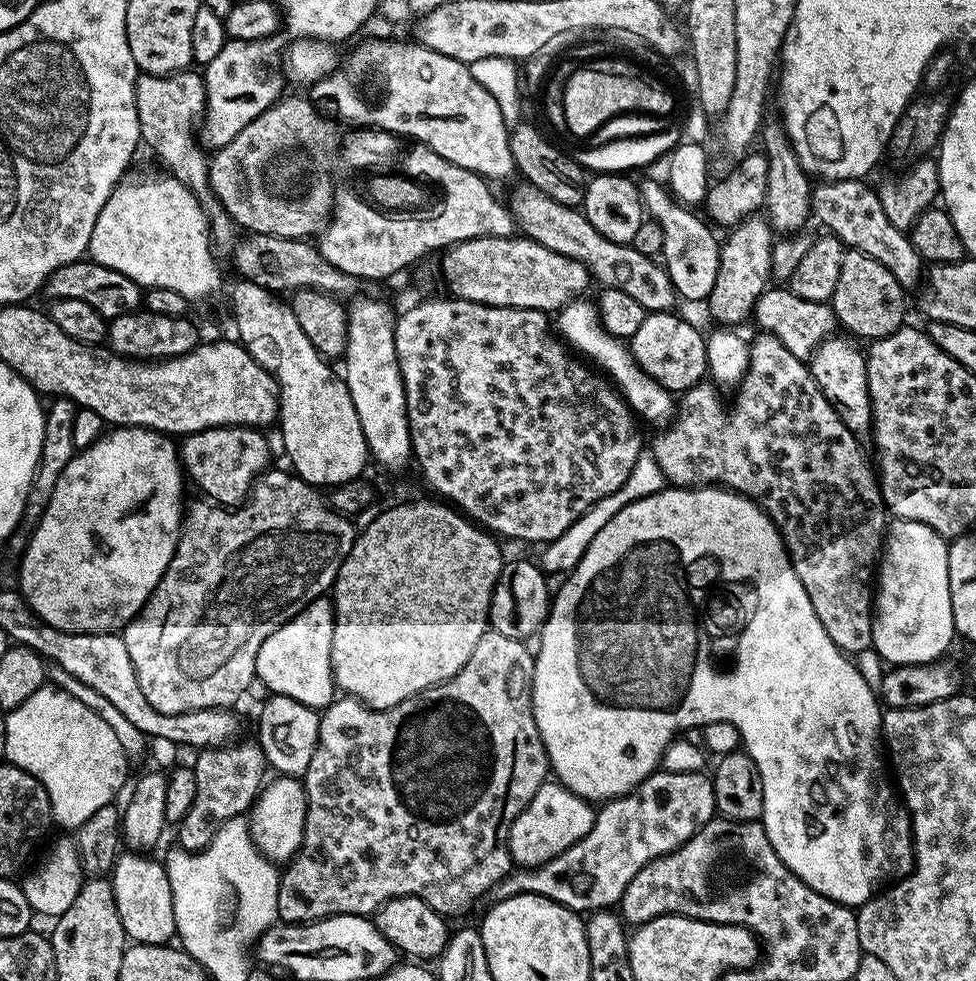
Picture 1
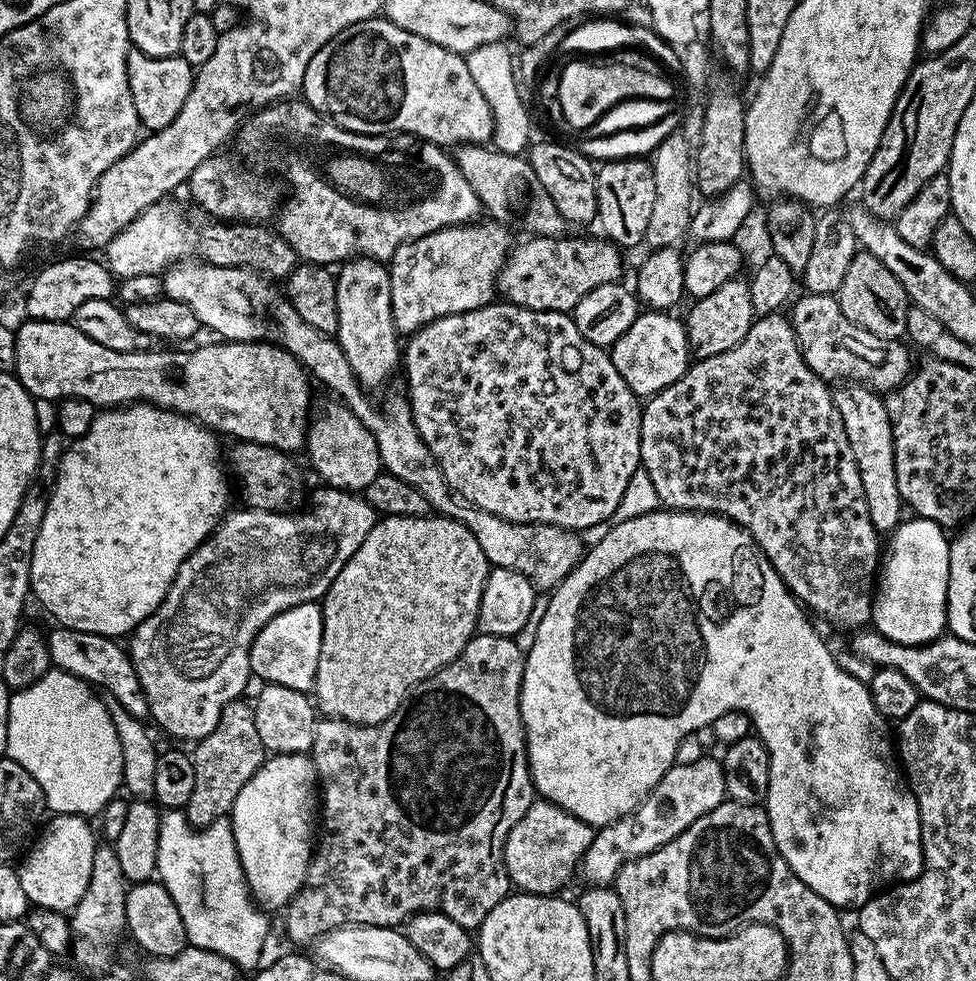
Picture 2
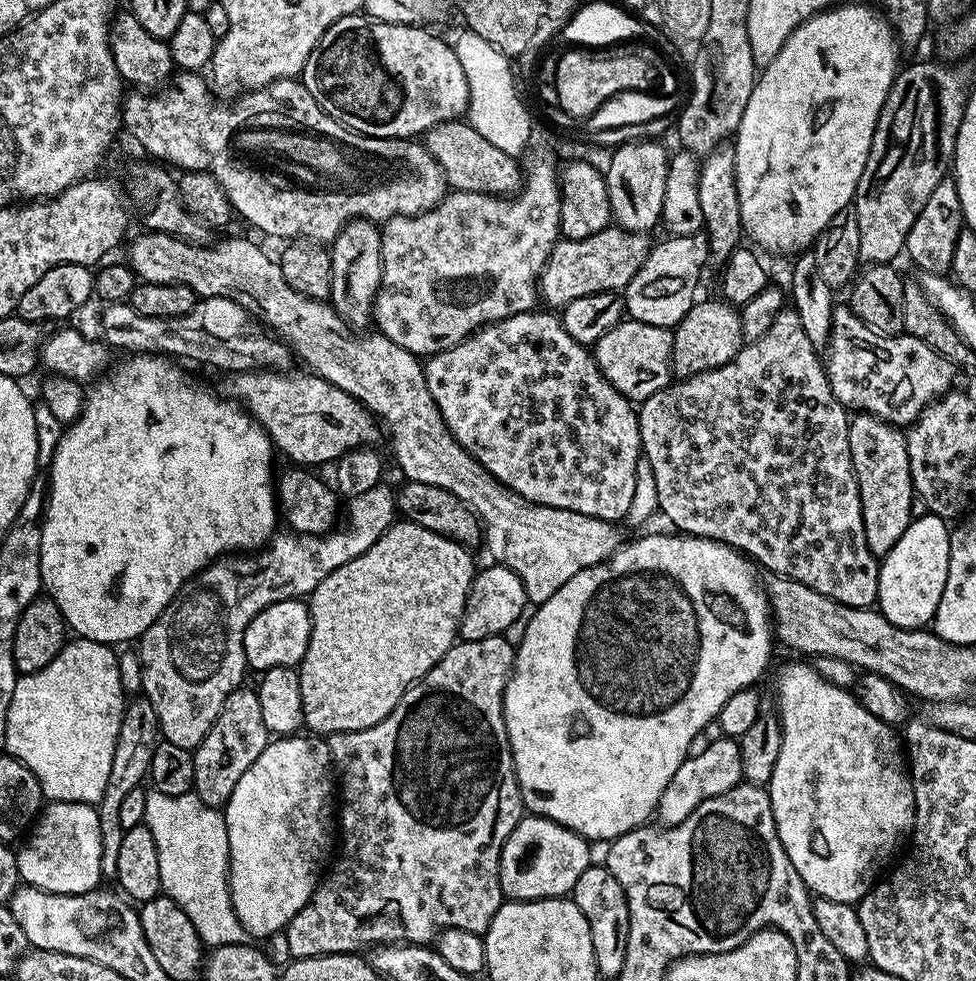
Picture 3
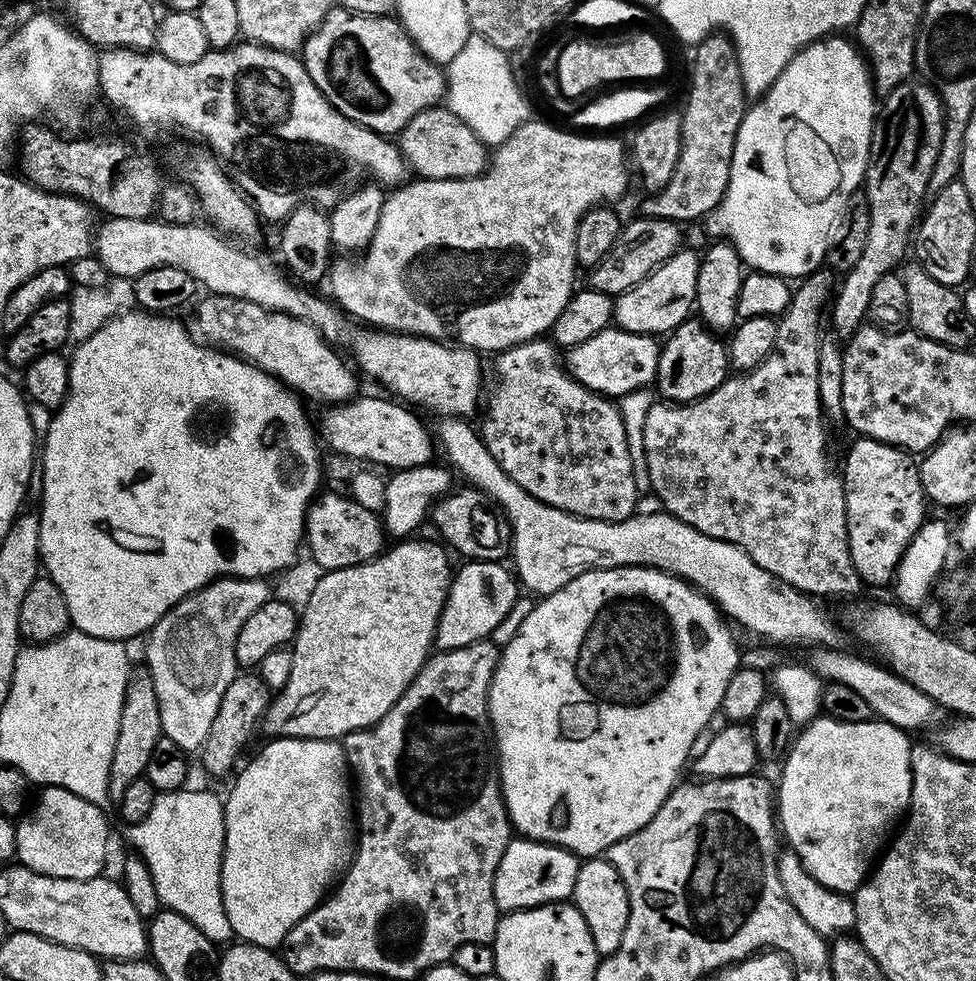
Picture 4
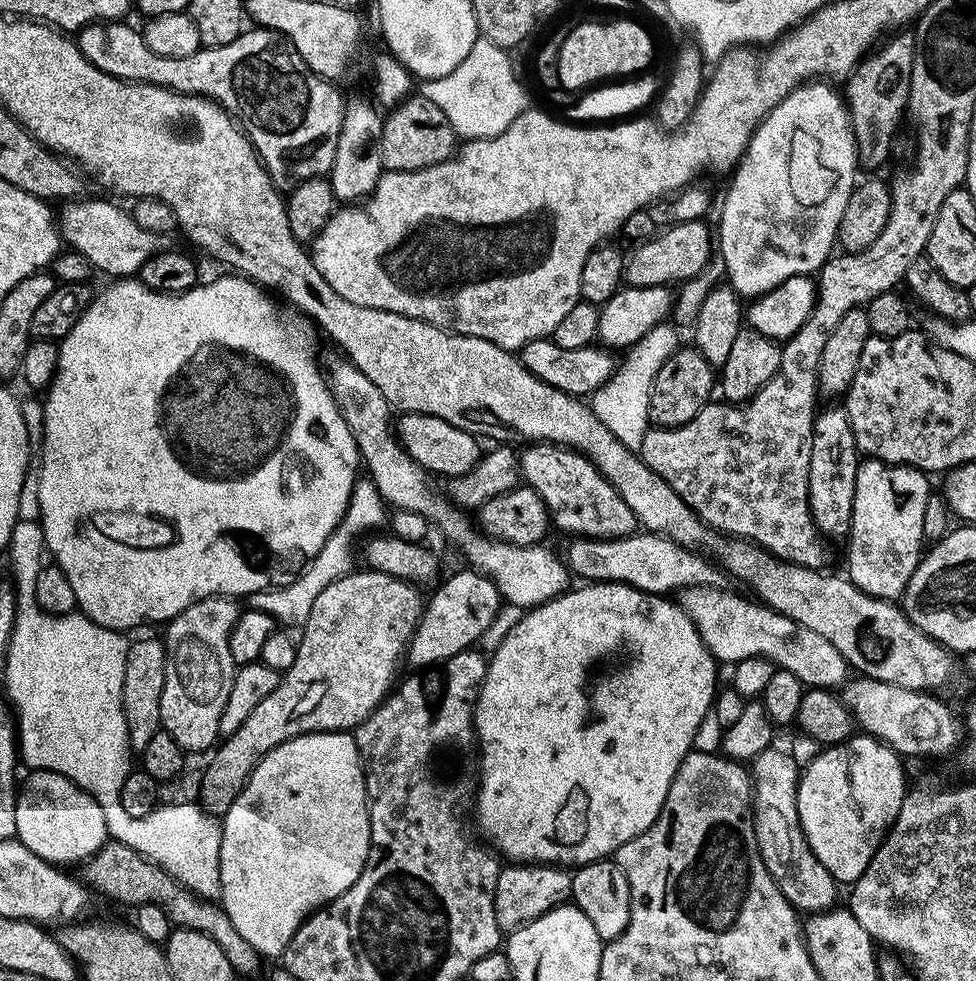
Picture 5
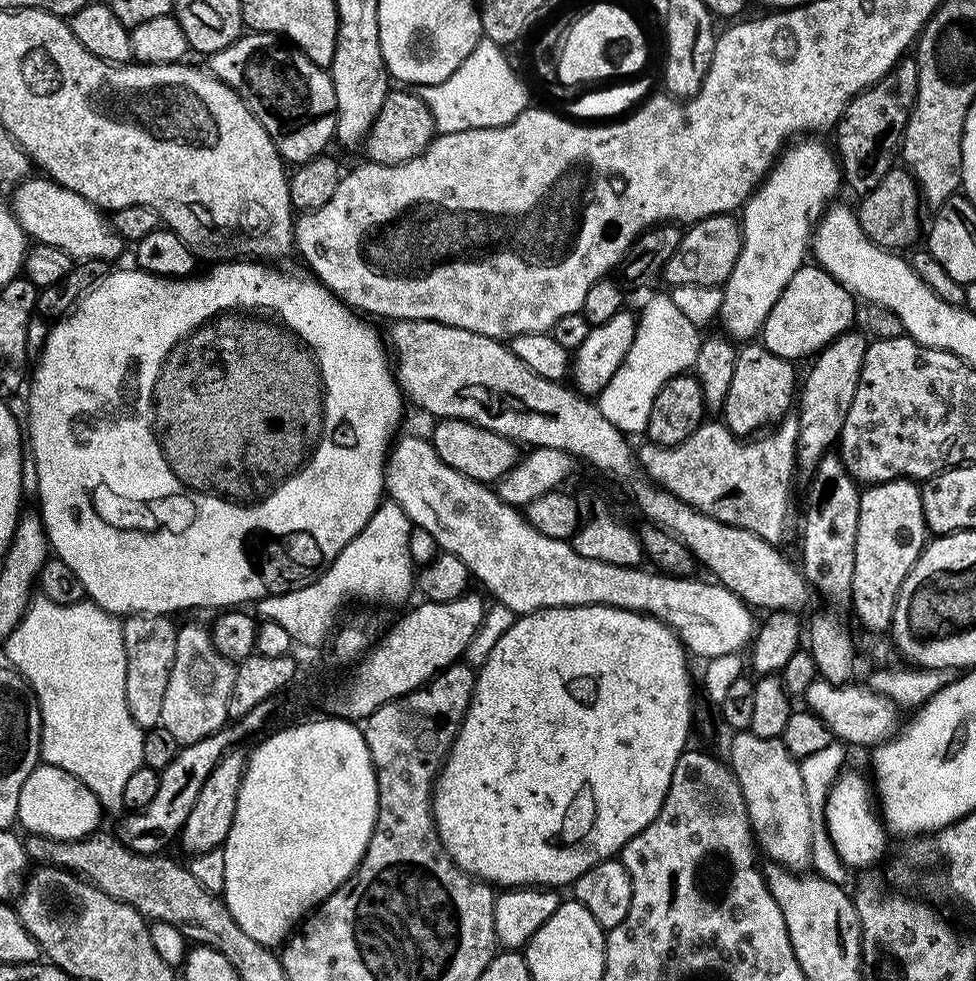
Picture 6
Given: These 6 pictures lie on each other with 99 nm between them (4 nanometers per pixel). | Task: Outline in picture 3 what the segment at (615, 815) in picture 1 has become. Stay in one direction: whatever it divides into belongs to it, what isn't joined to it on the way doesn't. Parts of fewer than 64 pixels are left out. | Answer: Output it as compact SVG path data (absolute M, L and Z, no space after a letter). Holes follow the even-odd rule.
M721 738L708 743L702 754L689 756L674 770L674 778L666 782L666 790L662 790L662 798L654 813L661 825L681 824L706 798L714 798L718 794L726 794L742 780L742 756L740 745L735 739ZM660 819L660 820L659 820Z

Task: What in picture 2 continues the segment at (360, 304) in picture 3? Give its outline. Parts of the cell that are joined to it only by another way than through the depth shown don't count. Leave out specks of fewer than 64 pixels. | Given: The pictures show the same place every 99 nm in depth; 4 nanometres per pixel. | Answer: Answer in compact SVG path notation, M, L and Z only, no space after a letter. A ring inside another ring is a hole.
M358 256L350 260L345 260L339 265L338 275L336 276L336 293L338 294L338 326L334 333L335 339L339 340L340 348L346 354L346 362L350 362L350 370L354 370L356 381L360 383L360 387L365 390L373 390L372 388L380 388L392 376L392 371L397 371L398 365L402 360L402 344L398 339L396 331L396 323L394 322L394 314L392 313L392 295L390 294L390 278L388 277L389 269L385 267L379 260L371 260L368 256Z

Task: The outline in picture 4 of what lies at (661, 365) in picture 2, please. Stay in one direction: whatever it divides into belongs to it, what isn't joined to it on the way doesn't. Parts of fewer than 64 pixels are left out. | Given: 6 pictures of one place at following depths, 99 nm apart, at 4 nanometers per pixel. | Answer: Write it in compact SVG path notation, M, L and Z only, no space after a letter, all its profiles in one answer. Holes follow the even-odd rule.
M609 326L567 349L566 371L584 388L609 398L619 398L632 391L647 389L655 381L660 357L660 344L656 336L628 332L625 328Z

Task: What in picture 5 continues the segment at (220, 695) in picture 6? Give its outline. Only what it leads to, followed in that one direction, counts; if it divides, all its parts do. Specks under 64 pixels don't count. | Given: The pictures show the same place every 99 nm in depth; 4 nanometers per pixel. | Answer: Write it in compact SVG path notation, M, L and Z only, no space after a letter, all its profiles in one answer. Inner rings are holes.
M208 596L205 600L199 600L190 606L186 606L186 610L179 612L173 620L167 621L165 628L168 629L165 630L164 636L162 635L164 653L166 654L166 682L162 682L162 718L160 722L163 731L169 732L174 738L174 742L178 742L178 746L183 748L185 753L188 754L204 751L204 753L207 753L217 743L218 737L220 736L220 715L226 706L226 698L230 698L232 680L236 676L236 669L238 667L234 662L234 658L230 658L230 630L234 626L234 622L238 622L242 611L241 605L238 606L236 604L239 603L230 596Z

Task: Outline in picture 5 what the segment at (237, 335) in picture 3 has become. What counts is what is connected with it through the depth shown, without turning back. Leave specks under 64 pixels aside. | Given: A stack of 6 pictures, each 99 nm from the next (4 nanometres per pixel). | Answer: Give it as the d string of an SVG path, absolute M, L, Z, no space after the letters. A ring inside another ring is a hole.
M347 358L339 359L333 362L332 369L327 369L328 387L332 389L332 397L336 399L336 404L340 407L340 413L344 416L345 422L352 427L352 433L356 436L356 444L360 447L360 459L363 467L365 469L368 467L367 475L374 482L374 486L380 492L380 497L384 500L385 505L391 506L393 509L416 512L418 515L424 516L435 527L437 524L440 527L441 534L450 543L457 544L460 547L461 554L472 563L469 565L475 571L482 572L485 576L491 578L496 584L496 589L500 591L501 597L507 603L525 610L531 610L561 595L569 587L570 569L567 563L561 557L559 560L550 549L544 548L545 546L523 548L522 546L507 544L484 535L473 521L471 524L468 521L469 513L453 504L441 489L439 492L432 485L433 477L430 473L422 466L418 466L418 462L411 460L406 449L400 445L397 433L394 431L394 409L392 405L386 402L386 398L382 398L382 390L378 390L378 386L374 386L374 382L370 382L370 378L366 378L366 374L358 371Z

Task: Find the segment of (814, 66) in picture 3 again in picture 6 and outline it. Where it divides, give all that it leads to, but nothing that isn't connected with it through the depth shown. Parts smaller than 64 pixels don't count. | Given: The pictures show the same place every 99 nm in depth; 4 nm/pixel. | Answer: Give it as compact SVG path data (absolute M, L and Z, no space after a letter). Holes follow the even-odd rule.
M800 138L791 146L785 147L773 164L771 172L760 181L759 188L752 193L742 209L742 235L738 262L732 267L728 283L722 288L724 300L721 302L718 323L720 322L721 326L729 332L725 333L733 341L751 341L755 337L752 335L755 332L757 335L763 329L766 314L770 314L774 302L778 302L778 294L786 290L786 282L790 282L790 278L794 278L796 271L804 267L810 252L814 222L820 219L826 205L837 199L836 191L839 188L842 188L839 159L835 151L829 145L827 148L820 138Z

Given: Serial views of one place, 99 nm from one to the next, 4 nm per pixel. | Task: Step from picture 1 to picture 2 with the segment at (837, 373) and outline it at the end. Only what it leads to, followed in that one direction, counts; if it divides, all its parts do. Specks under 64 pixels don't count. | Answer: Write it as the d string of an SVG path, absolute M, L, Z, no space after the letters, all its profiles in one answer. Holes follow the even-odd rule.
M844 382L833 387L831 393L834 406L840 411L858 474L862 474L862 490L866 490L866 506L870 506L870 522L874 522L877 532L891 534L902 523L902 501L898 494L898 474L894 474L894 434L890 414L881 393L864 384Z

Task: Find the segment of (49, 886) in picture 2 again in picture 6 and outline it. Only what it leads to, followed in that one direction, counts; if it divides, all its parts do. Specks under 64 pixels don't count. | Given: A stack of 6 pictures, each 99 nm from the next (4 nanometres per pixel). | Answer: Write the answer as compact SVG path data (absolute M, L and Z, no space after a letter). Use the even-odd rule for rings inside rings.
M41 762L28 775L26 782L22 782L22 794L18 794L16 819L19 827L25 828L23 830L25 833L54 838L55 840L87 840L93 832L101 827L100 816L102 817L102 809L98 798L81 780L74 778L74 774L70 774L58 766L50 766Z

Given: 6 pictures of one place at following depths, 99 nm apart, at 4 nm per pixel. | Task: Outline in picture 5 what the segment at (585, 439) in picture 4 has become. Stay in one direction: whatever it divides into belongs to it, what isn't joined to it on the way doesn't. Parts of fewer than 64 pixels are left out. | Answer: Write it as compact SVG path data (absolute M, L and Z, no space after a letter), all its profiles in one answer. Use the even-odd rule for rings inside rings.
M532 442L527 445L525 452L519 453L520 474L523 483L532 488L548 504L550 520L564 532L569 532L572 538L587 538L589 540L617 540L623 536L631 536L637 531L636 515L626 502L610 486L610 482L600 473L594 465L588 461L587 456L559 444L546 444L543 442Z

